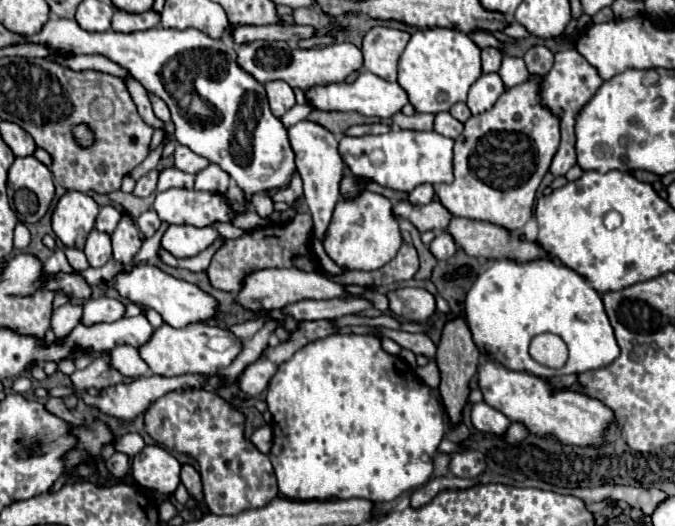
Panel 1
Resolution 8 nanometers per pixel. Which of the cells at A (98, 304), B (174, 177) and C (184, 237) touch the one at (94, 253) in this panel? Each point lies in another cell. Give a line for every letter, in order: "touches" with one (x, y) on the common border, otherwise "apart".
A: apart
B: apart
C: apart

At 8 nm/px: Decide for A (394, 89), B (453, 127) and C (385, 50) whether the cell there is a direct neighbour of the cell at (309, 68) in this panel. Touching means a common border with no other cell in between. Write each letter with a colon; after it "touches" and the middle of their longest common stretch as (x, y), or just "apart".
A: touches (324, 83)
B: apart
C: touches (362, 59)

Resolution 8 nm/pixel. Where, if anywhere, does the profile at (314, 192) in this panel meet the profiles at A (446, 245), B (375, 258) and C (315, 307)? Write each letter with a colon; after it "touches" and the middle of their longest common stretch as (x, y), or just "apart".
A: apart
B: touches (330, 220)
C: apart

